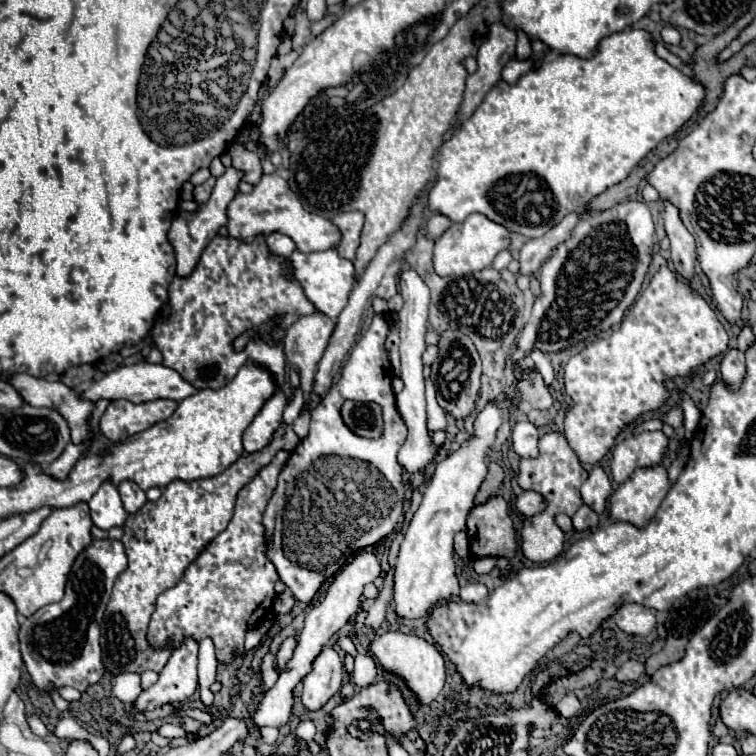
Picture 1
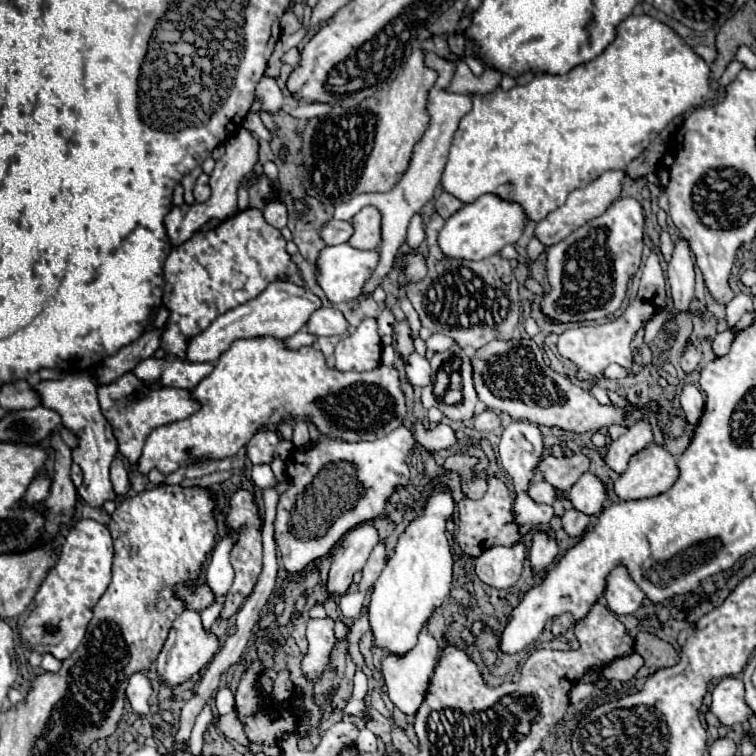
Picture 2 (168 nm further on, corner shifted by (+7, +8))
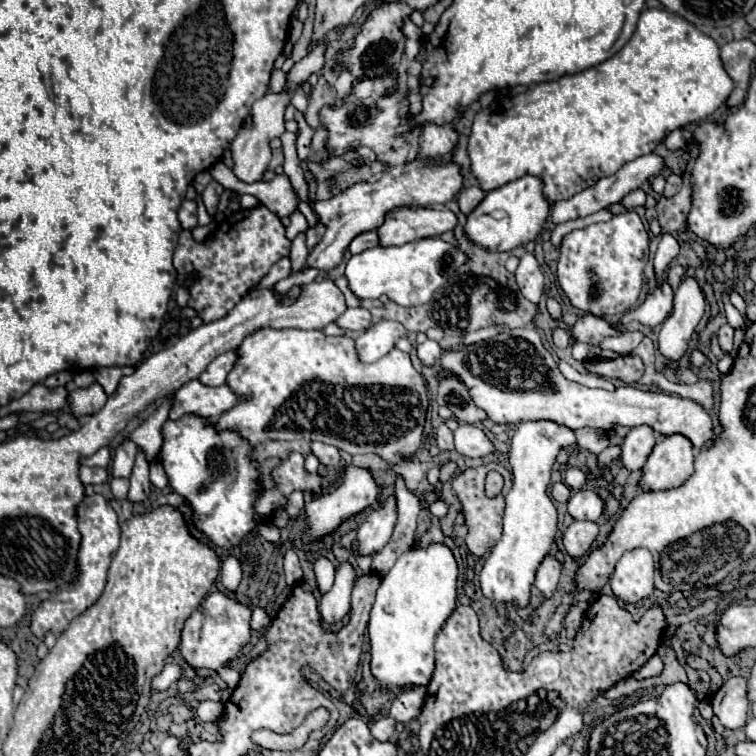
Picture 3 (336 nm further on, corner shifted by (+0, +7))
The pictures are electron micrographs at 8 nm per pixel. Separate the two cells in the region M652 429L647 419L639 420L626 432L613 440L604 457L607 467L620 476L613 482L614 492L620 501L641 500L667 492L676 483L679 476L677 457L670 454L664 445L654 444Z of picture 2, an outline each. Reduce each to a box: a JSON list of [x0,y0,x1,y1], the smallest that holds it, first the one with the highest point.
[[604,419,652,475],[613,441,679,501]]

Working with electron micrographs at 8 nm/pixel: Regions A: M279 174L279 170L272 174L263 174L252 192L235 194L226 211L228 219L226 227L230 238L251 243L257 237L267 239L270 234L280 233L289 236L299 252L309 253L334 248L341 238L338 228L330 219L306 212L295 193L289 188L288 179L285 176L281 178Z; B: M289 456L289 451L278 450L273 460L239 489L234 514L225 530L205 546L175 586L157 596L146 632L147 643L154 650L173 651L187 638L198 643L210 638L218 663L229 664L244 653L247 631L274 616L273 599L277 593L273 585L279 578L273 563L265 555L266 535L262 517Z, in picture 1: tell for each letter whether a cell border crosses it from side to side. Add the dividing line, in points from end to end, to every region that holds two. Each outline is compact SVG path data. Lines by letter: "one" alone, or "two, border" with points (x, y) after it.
A: one
B: one

